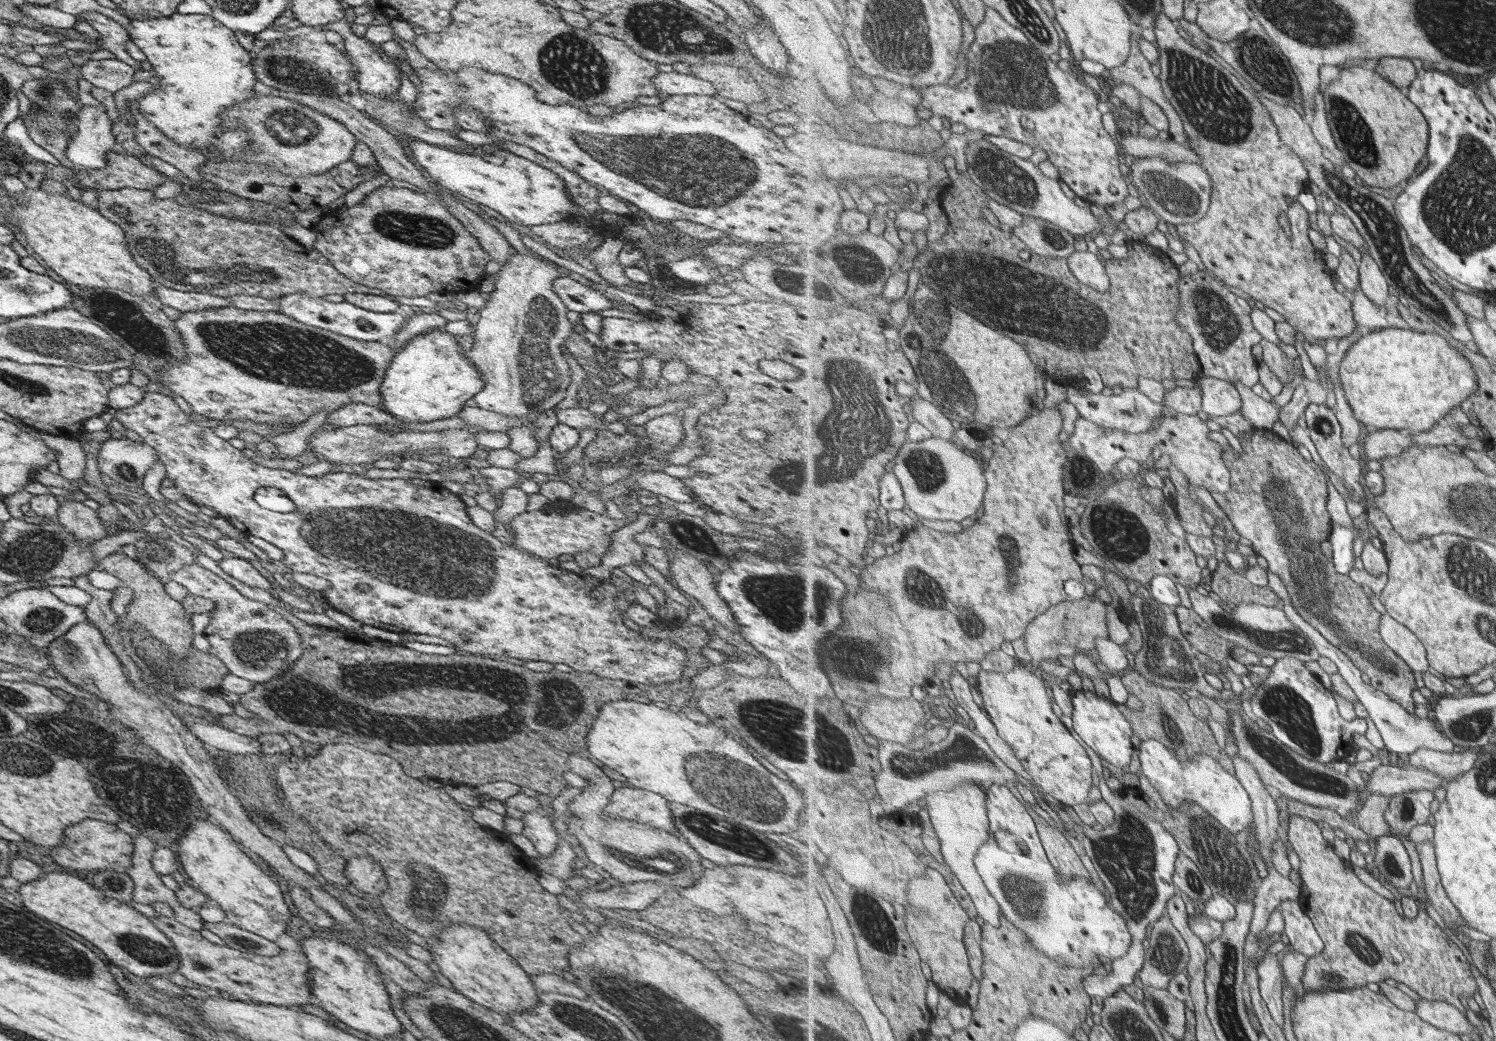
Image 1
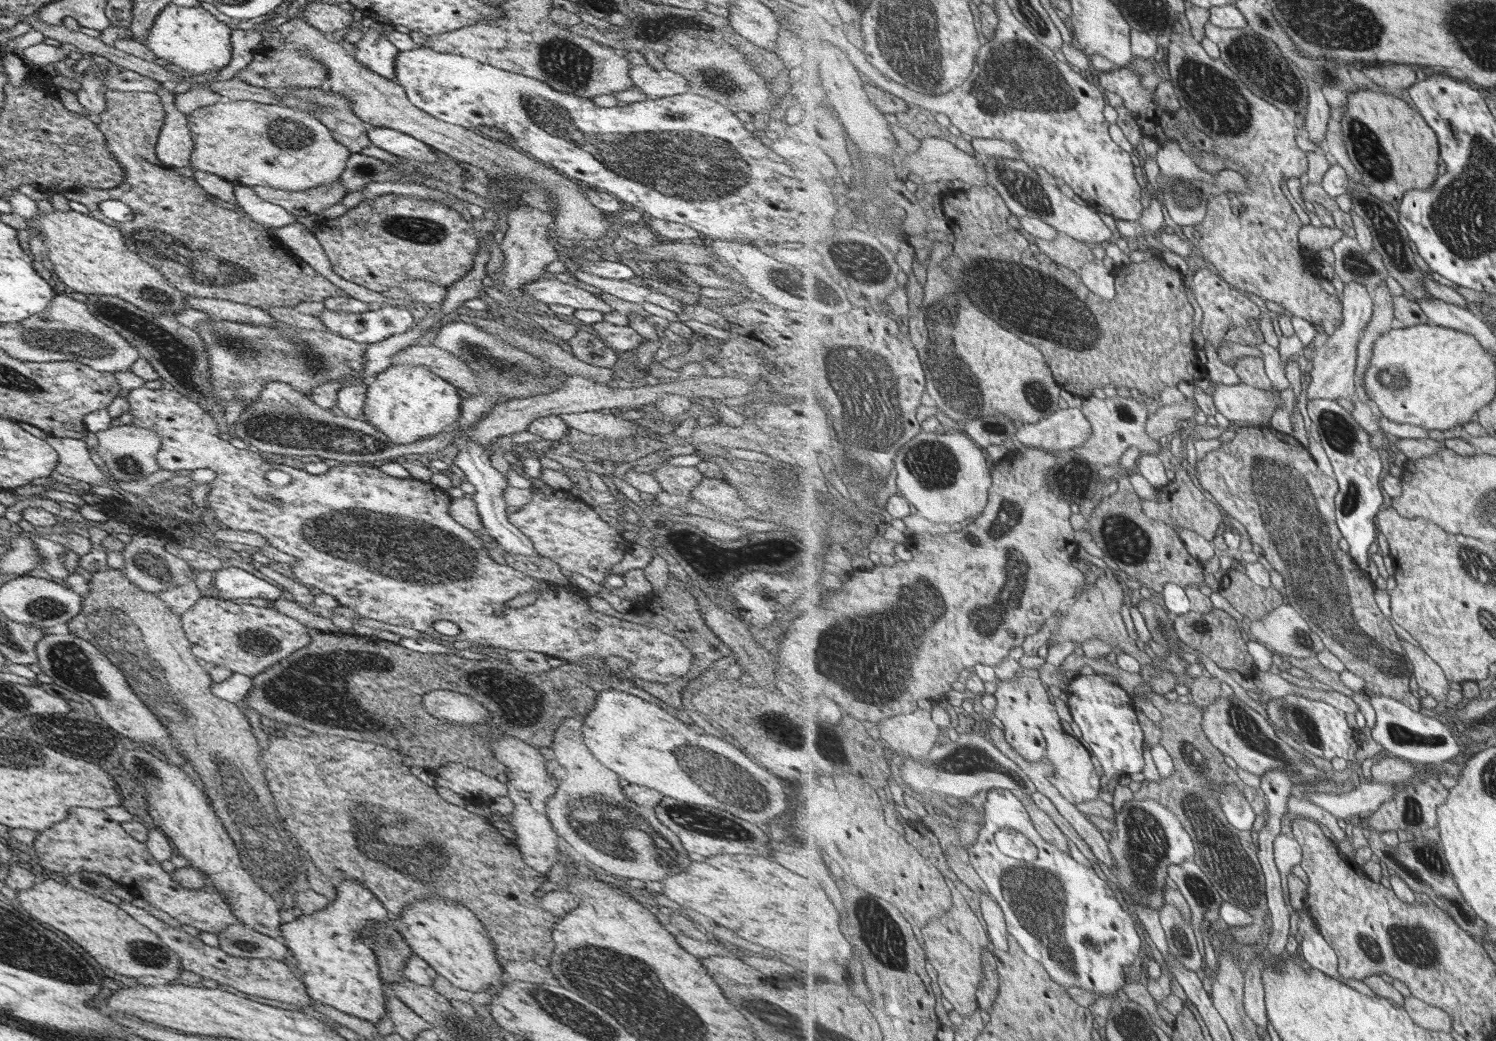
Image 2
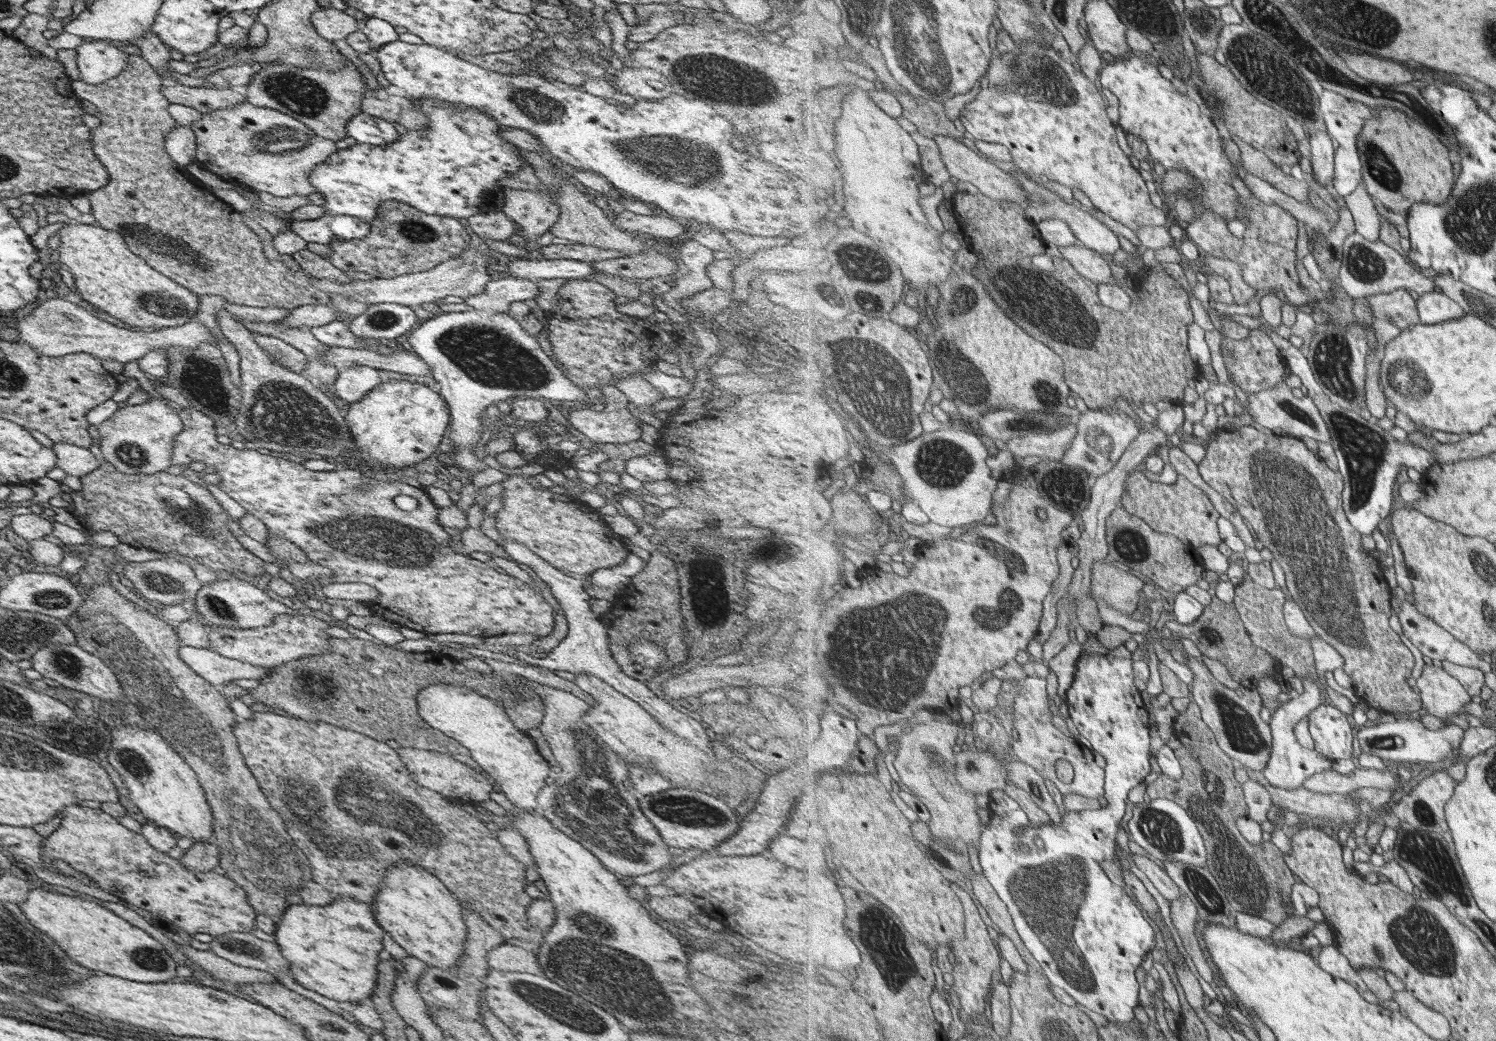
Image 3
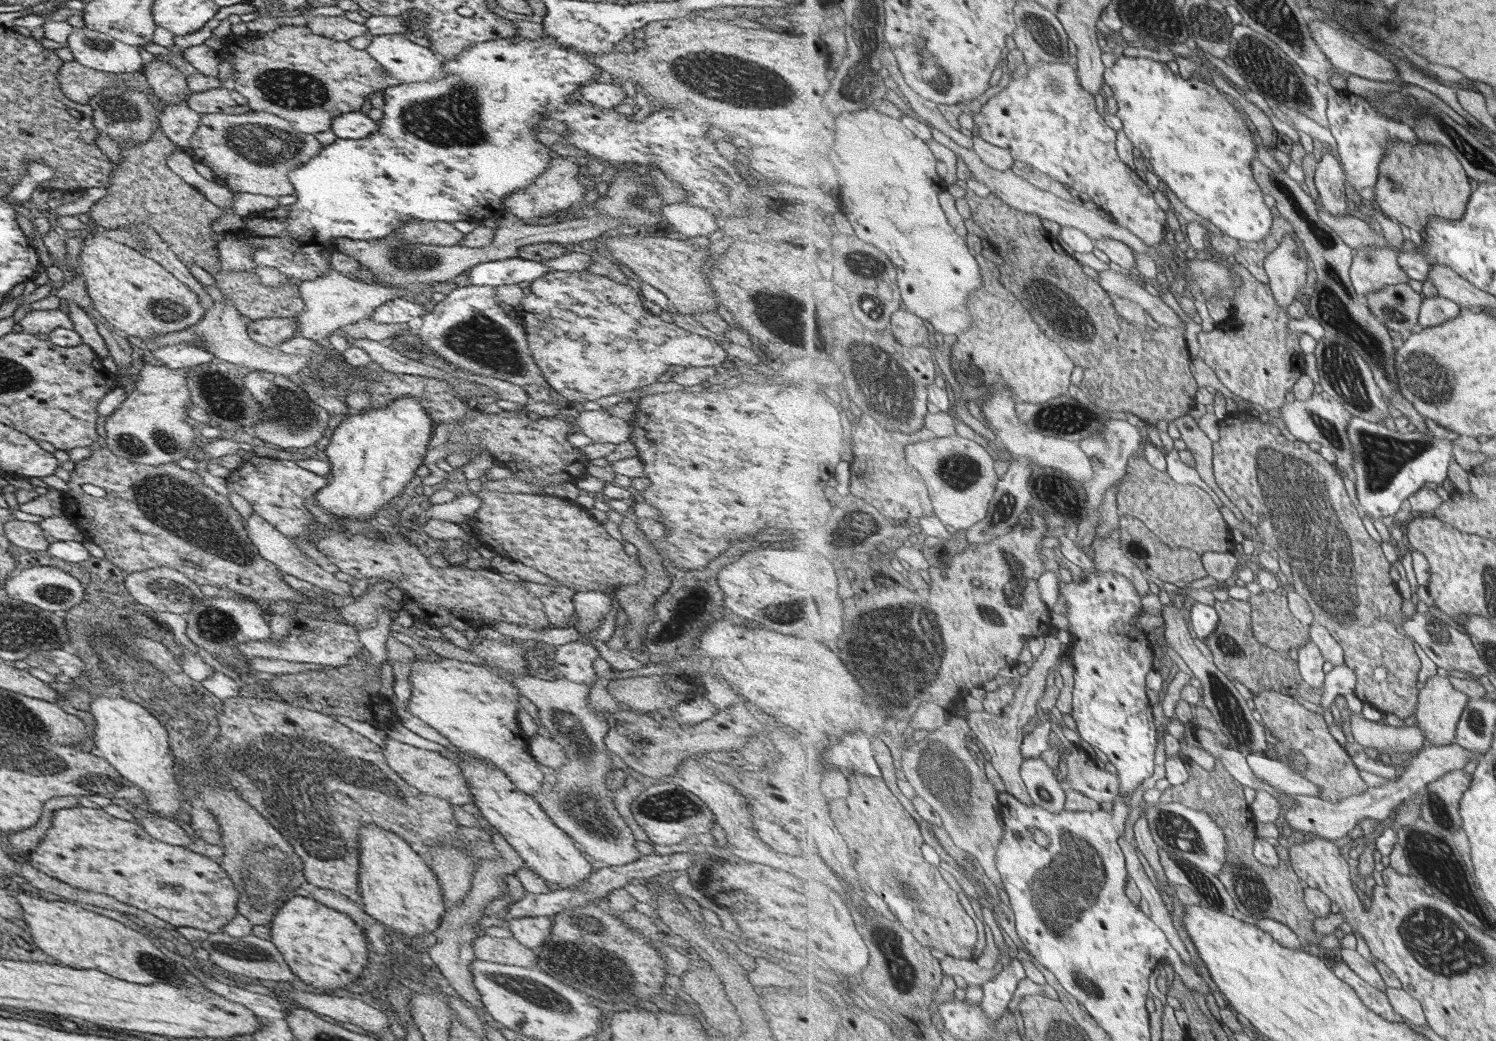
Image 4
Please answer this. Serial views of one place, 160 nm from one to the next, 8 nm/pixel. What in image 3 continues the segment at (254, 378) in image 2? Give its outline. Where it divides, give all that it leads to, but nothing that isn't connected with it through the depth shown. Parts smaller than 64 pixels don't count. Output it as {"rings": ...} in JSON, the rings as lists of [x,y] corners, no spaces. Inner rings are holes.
{"rings":[[[257,333],[254,341],[260,346],[271,362],[278,364],[281,368],[303,375],[308,362],[305,362],[300,350],[282,340]]]}

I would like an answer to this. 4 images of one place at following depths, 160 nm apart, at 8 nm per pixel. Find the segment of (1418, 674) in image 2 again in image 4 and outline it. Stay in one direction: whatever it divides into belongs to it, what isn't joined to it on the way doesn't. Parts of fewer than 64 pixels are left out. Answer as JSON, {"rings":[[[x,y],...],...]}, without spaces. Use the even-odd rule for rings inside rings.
{"rings":[[[1434,675],[1425,682],[1418,698],[1416,725],[1426,734],[1426,745],[1445,746],[1455,742],[1457,729],[1465,712],[1470,710],[1471,698],[1464,691],[1457,689],[1451,678]]]}

